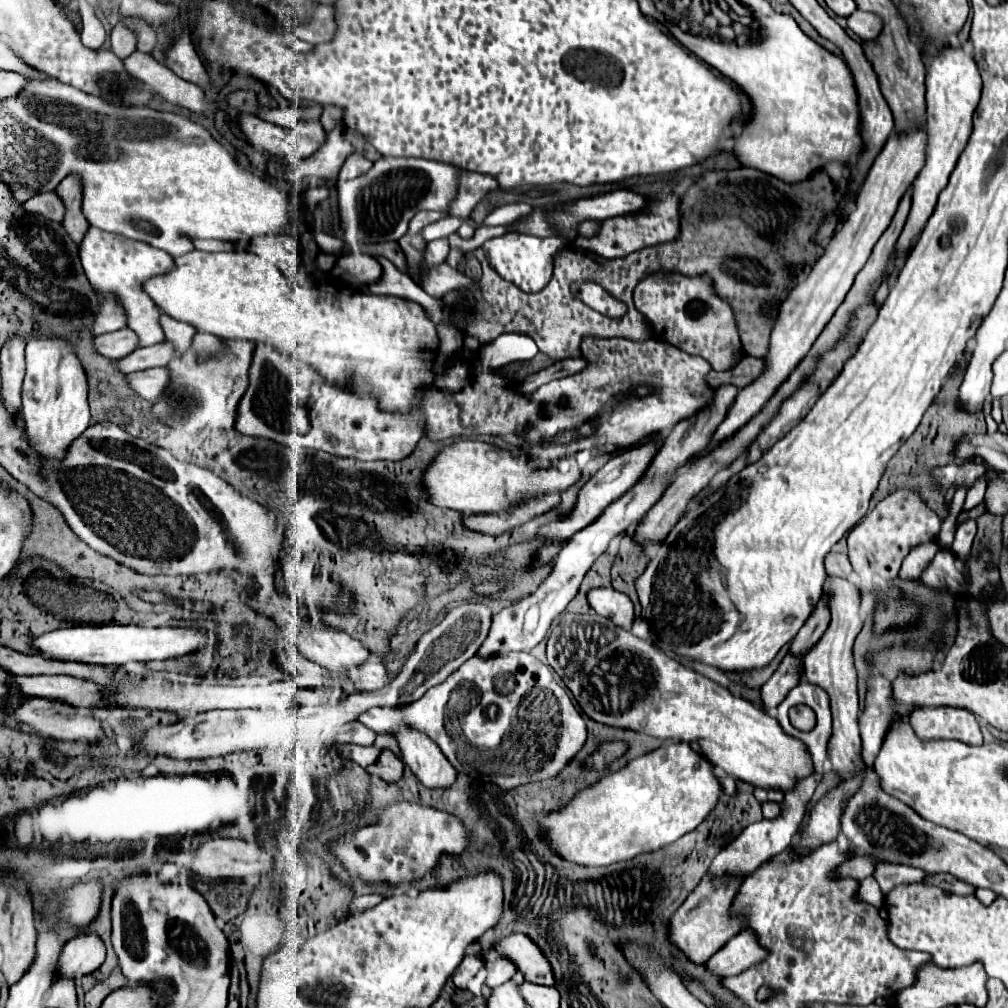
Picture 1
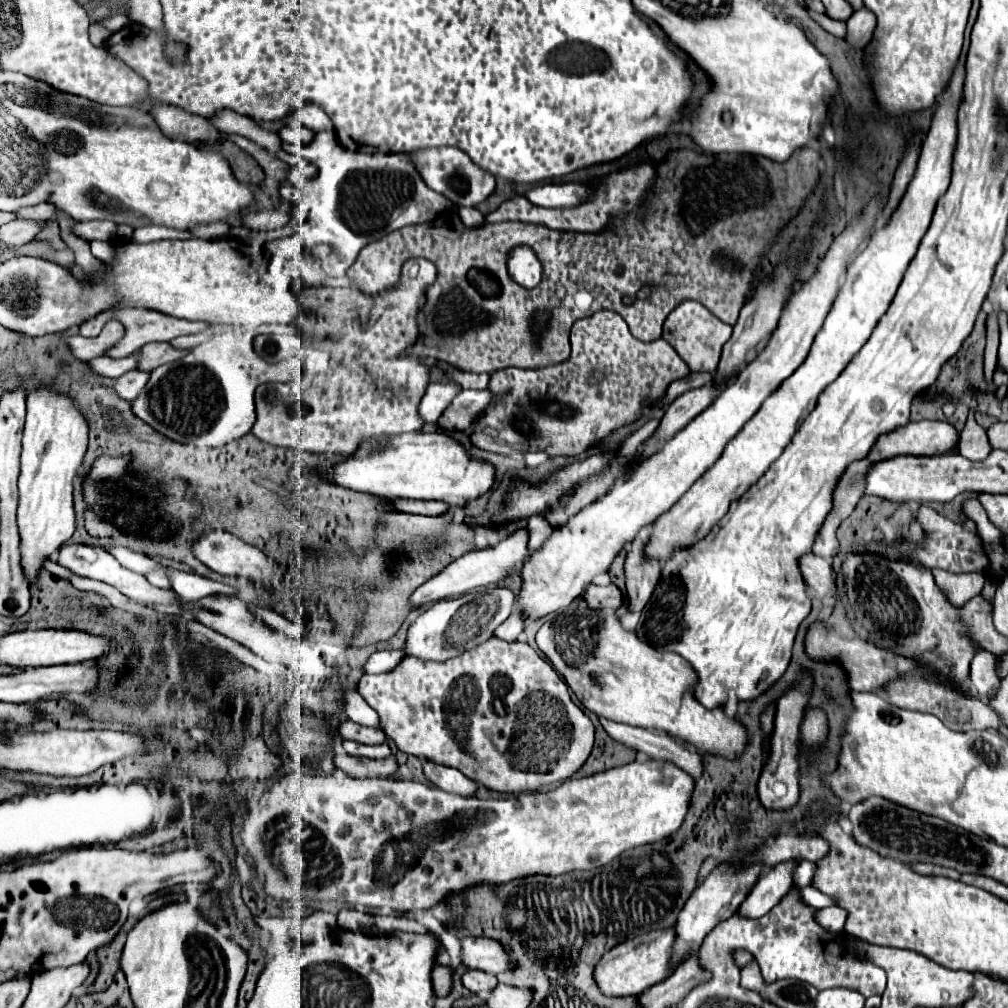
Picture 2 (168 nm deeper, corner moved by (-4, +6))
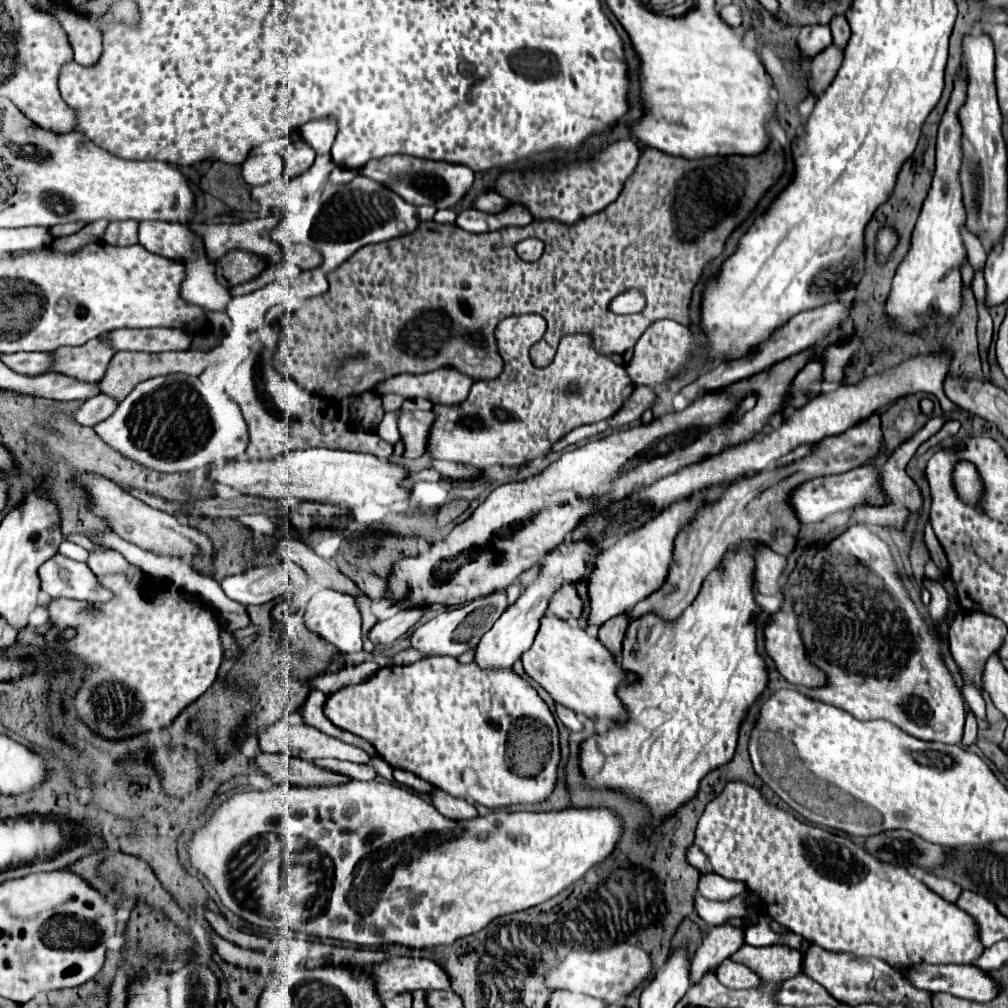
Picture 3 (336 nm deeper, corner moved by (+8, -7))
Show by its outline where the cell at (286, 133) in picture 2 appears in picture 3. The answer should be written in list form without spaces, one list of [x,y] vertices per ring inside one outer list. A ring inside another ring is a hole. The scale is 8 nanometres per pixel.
[[[292,142],[284,150],[284,162],[286,162],[286,174],[288,176],[300,176],[314,164],[314,150],[304,142]]]

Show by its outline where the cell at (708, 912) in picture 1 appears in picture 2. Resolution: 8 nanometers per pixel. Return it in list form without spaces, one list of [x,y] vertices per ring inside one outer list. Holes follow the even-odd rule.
[[[672,925],[668,929],[656,929],[646,935],[634,937],[630,941],[620,943],[614,949],[610,949],[600,959],[600,963],[596,965],[596,971],[594,971],[594,979],[596,979],[598,987],[602,989],[604,995],[626,997],[626,995],[640,995],[642,991],[650,989],[652,985],[668,979],[678,969],[670,963],[674,941],[676,941],[676,929]]]

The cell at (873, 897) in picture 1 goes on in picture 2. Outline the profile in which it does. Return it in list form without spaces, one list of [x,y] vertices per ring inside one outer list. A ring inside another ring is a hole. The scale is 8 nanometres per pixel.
[[[812,886],[800,888],[800,897],[804,904],[810,905],[810,907],[830,907],[830,905],[838,905],[838,899],[832,897],[832,895],[826,895],[821,893]]]

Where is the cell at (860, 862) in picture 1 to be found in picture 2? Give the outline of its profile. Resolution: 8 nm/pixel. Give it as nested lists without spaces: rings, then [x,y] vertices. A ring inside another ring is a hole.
[[[802,861],[800,867],[796,869],[796,881],[794,885],[796,887],[802,887],[802,885],[812,885],[814,877],[816,877],[816,871],[818,871],[818,865],[812,863],[812,861]]]

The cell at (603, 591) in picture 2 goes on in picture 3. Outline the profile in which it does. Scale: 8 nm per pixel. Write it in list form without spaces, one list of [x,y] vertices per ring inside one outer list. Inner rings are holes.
[[[564,586],[554,592],[550,604],[548,604],[548,614],[554,614],[558,618],[580,618],[582,616],[582,600],[576,594],[576,588]]]

